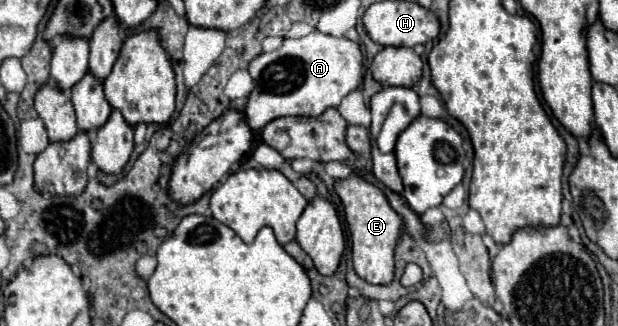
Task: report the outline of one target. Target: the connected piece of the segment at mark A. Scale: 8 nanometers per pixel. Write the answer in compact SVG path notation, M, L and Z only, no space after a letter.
M312 30L302 38L284 38L278 50L256 56L248 72L256 86L248 96L244 116L248 126L258 132L282 116L316 118L326 108L340 106L342 98L356 90L362 80L362 56L356 42Z

